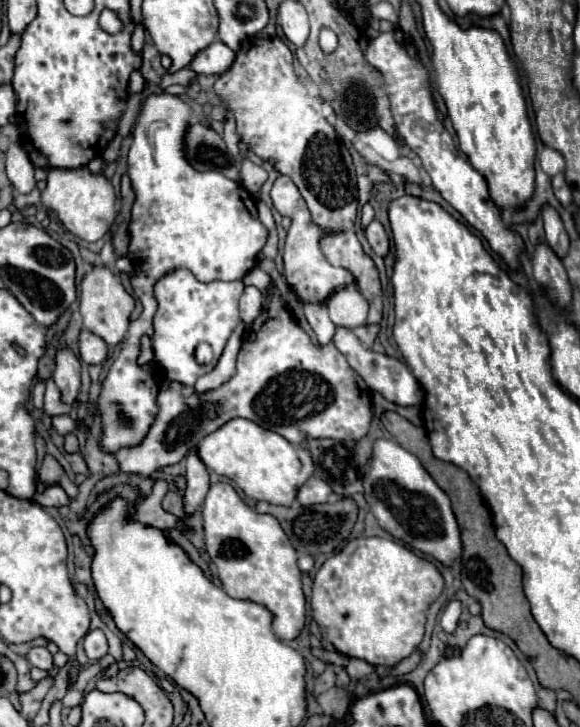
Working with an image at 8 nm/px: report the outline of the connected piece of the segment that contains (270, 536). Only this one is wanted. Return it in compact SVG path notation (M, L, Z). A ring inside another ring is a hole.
M229 483L211 485L205 503L203 503L203 531L205 531L205 549L211 557L211 563L217 567L223 589L237 599L251 599L265 605L273 615L273 633L283 641L297 639L305 627L305 595L301 571L297 567L297 551L293 549L289 537L277 523L273 515L261 515L255 509L249 509L235 489Z

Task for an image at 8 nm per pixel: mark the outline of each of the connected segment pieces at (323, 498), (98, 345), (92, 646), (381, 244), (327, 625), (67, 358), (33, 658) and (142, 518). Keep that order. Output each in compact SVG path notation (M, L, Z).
M311 477L303 483L303 487L299 489L297 493L297 501L307 507L307 505L315 505L315 503L327 503L329 495L331 495L331 487L323 481L323 479L317 479L317 477Z
M81 329L77 339L77 349L79 349L79 357L89 365L103 363L103 359L107 357L107 343L87 329Z
M101 629L89 631L83 639L83 645L85 645L85 653L91 661L107 655L107 639L105 639L105 633Z
M373 219L373 221L367 225L367 241L369 241L369 245L373 247L373 251L375 251L379 257L387 255L387 251L389 251L389 237L387 237L383 225L381 225L377 219Z
M359 537L349 539L347 545L331 555L317 571L313 579L313 597L311 609L313 619L319 623L319 629L335 649L347 657L363 659L371 665L397 665L401 659L409 657L423 639L425 617L429 605L443 591L441 571L427 559L415 555L409 547L395 539L387 537Z
M61 347L57 351L57 365L55 371L51 375L51 379L57 383L59 391L61 391L61 401L63 403L73 403L77 401L79 395L79 387L81 387L81 379L79 379L79 359L65 347Z
M31 647L27 653L27 661L37 669L53 669L53 655L47 651L47 647Z
M158 480L154 483L151 495L137 503L131 517L133 521L157 527L157 529L177 529L177 527L185 527L185 521L177 519L175 515L167 513L161 509L161 500L168 491L168 485L165 480Z

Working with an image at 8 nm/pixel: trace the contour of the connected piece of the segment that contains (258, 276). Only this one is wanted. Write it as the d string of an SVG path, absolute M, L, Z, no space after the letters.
M255 267L253 271L249 271L249 273L245 275L243 283L245 283L245 285L255 285L259 291L265 293L265 287L271 283L271 277L269 277L265 271L261 271L259 267Z

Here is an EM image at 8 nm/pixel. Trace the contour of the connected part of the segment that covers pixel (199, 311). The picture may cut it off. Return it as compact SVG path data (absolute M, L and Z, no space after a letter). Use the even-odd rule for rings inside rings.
M179 269L171 275L165 275L155 285L155 297L159 301L159 309L155 313L155 335L153 335L153 351L155 359L163 365L167 379L175 379L185 385L195 385L195 381L209 373L221 351L233 333L233 327L241 321L239 317L239 297L245 285L241 281L211 281L201 283L193 277L191 271ZM199 343L209 343L213 347L213 361L209 365L195 363L195 349Z

